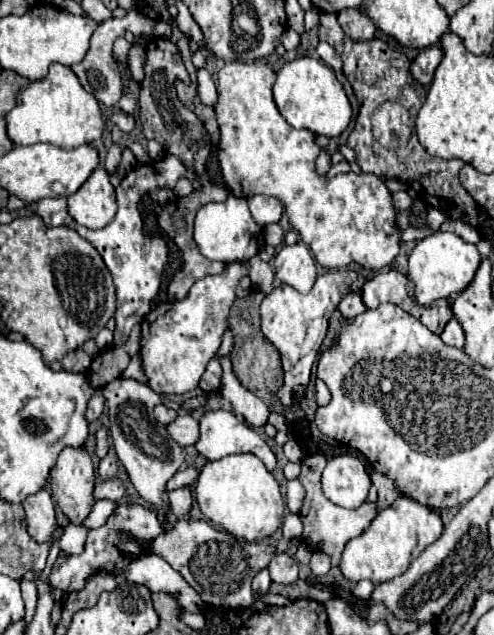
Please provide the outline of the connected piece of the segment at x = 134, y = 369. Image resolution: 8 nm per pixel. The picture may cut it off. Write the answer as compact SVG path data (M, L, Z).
M139 354L131 358L131 362L129 362L129 366L125 368L123 376L125 376L125 378L133 378L133 380L139 380L139 382L147 382L147 380L145 380L145 376L143 376L143 367L141 360L139 360Z

